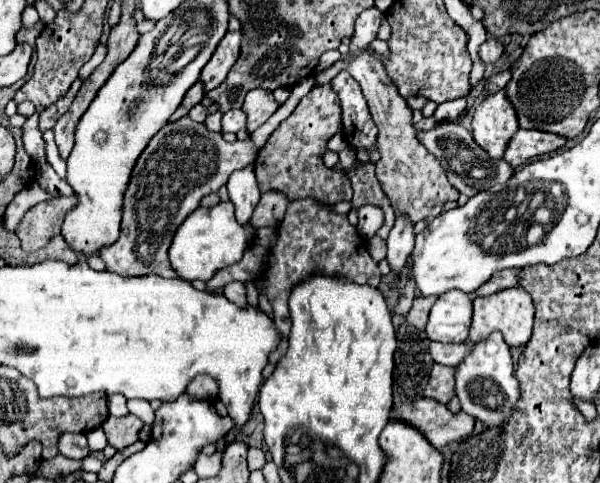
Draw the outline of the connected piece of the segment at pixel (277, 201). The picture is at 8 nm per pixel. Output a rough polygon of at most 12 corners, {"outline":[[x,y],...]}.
{"outline":[[264,192],[250,218],[254,228],[278,228],[290,200]]}

